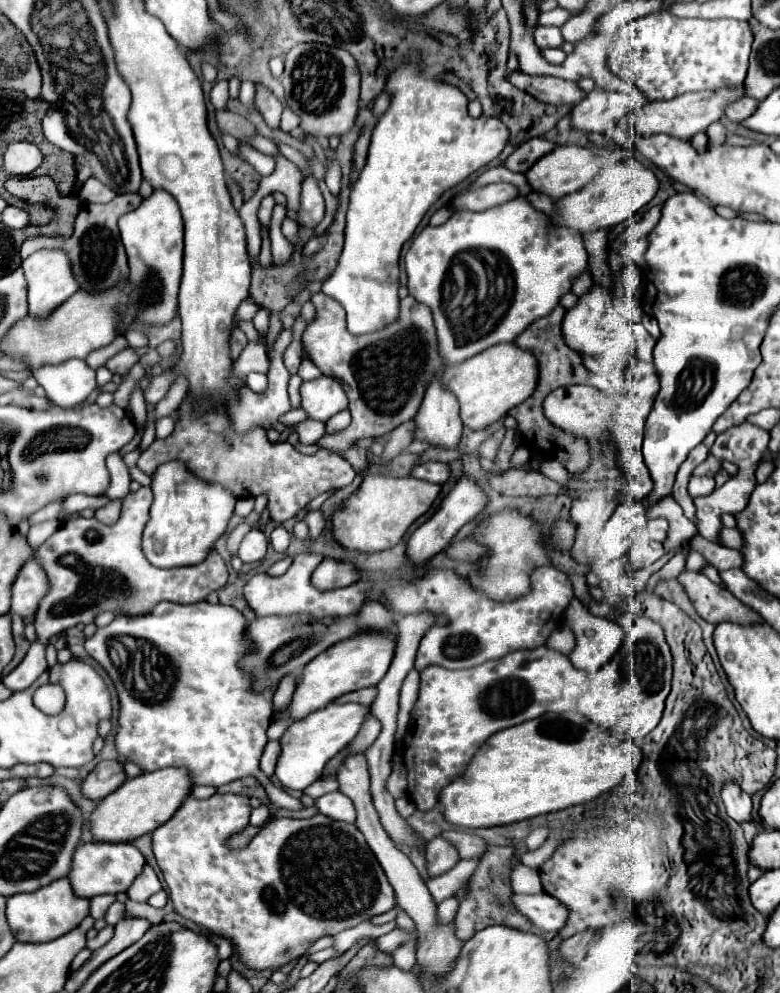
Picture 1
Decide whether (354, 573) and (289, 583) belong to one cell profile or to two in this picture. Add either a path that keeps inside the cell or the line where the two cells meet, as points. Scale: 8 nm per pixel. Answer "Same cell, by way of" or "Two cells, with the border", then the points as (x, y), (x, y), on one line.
Two cells, with the border (324, 557), (323, 562), (314, 570), (312, 576), (312, 584), (317, 589), (330, 591), (340, 589), (341, 587), (348, 587), (358, 582)

